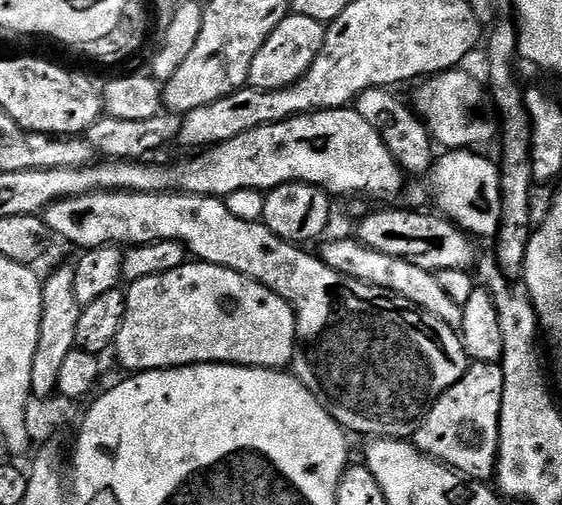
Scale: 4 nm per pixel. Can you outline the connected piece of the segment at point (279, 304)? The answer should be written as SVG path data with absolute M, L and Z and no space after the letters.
M187 263L176 267L176 271L168 271L164 275L148 275L148 279L129 282L125 295L124 323L120 323L120 331L114 340L112 353L118 356L119 363L131 374L146 373L149 369L178 369L181 365L251 365L253 369L285 370L293 362L294 343L296 341L294 308L284 299L280 299L280 295L276 295L268 287L256 283L251 277L246 277L243 273L232 271L229 267L205 263Z

